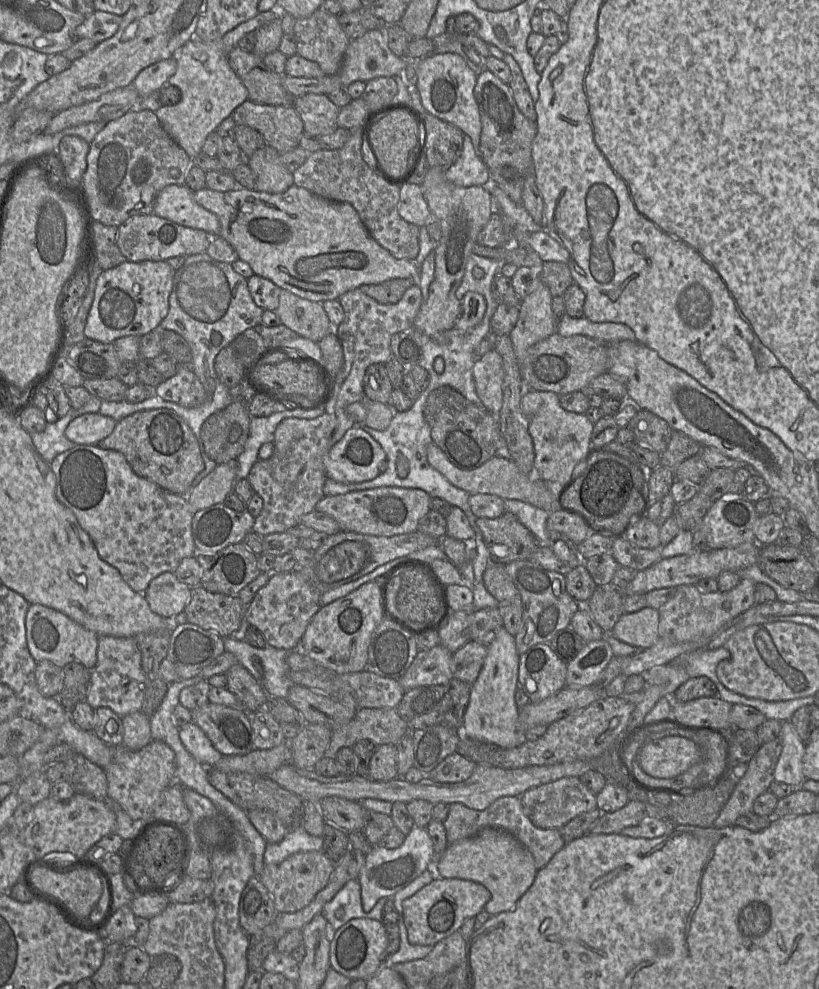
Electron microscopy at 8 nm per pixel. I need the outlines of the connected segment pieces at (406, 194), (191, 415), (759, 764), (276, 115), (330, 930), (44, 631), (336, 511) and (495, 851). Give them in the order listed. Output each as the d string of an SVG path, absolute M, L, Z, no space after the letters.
M409 182L400 187L398 212L402 219L418 227L425 227L432 219L421 185Z
M207 253L186 256L182 267L174 271L173 285L169 296L169 311L159 327L177 332L188 342L192 351L191 370L205 387L207 391L206 400L197 407L187 408L166 401L154 393L138 403L131 403L126 400L120 402L102 401L97 397L91 397L83 407L71 408L65 416L56 422L47 422L42 432L29 433L36 450L50 465L57 455L74 447L75 443L66 437L65 430L74 418L85 413L100 412L102 415L119 421L138 411L166 408L181 416L198 440L205 467L192 482L192 487L196 486L217 466L217 463L210 459L205 452L200 428L211 414L224 409L234 401L229 392L229 387L224 385L217 377L215 358L219 351L229 345L240 333L262 324L263 311L255 304L248 289L247 279L237 273L232 264L214 260Z
M780 737L760 746L747 763L748 768L745 774L737 781L733 793L715 820L714 827L735 825L738 817L753 812L756 798L768 791L774 781L774 770L781 751Z
M246 100L232 114L236 125L257 130L279 153L299 147L304 123L294 106L266 105Z
M349 879L328 901L322 910L327 920L327 937L331 941L335 931L354 918L383 920L383 908L390 898L380 898L370 911L364 911L361 900L361 886L356 879Z
M30 604L26 615L26 639L36 662L49 660L59 667L77 662L92 670L97 663L99 635L84 628L65 614L41 604Z
M387 486L324 496L316 504L315 510L332 517L341 531L372 536L394 536L416 531L419 521L431 509L430 501L431 497L421 489Z
M485 828L472 837L449 844L446 850L434 859L431 868L438 877L470 880L486 887L491 898L484 910L491 916L513 909L537 874L531 852L512 834L497 828Z

